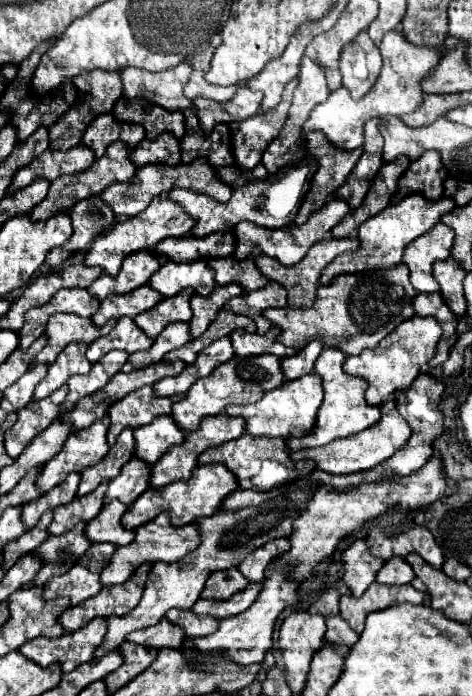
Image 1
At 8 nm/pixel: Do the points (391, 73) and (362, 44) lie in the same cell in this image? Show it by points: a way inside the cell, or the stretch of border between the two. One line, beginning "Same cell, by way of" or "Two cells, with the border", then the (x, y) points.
Two cells, with the border (343, 87), (350, 91), (353, 99), (362, 99), (373, 88), (376, 80), (379, 79), (383, 66), (383, 58), (379, 47)

